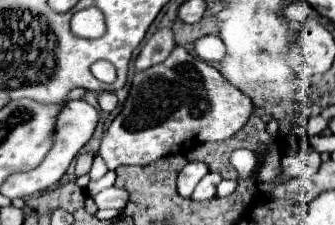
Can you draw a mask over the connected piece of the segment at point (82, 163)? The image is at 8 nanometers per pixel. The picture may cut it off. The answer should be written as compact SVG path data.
M92 152L80 154L78 160L76 160L76 176L88 174L88 172L90 172L90 166L92 166L92 160L94 160L94 154L92 154Z

